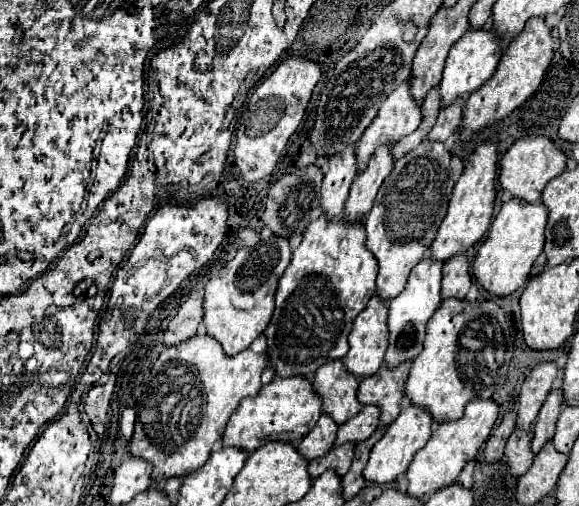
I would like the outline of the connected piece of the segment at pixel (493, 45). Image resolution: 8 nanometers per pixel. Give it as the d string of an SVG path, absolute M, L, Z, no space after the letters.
M491 29L467 31L449 51L449 57L447 57L447 63L443 69L443 79L439 83L441 107L449 107L459 97L469 97L487 79L491 79L497 69L497 63L501 59L501 47L503 47L503 39L497 37Z

